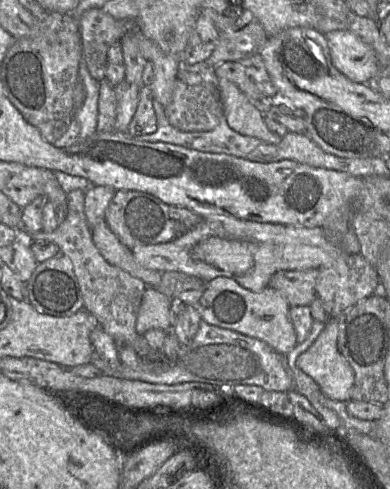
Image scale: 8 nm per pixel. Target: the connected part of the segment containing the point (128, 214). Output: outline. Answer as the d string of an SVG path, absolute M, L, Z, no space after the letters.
M116 190L105 212L108 227L129 249L169 242L202 220L203 217L186 207L166 204L152 194L137 190Z

